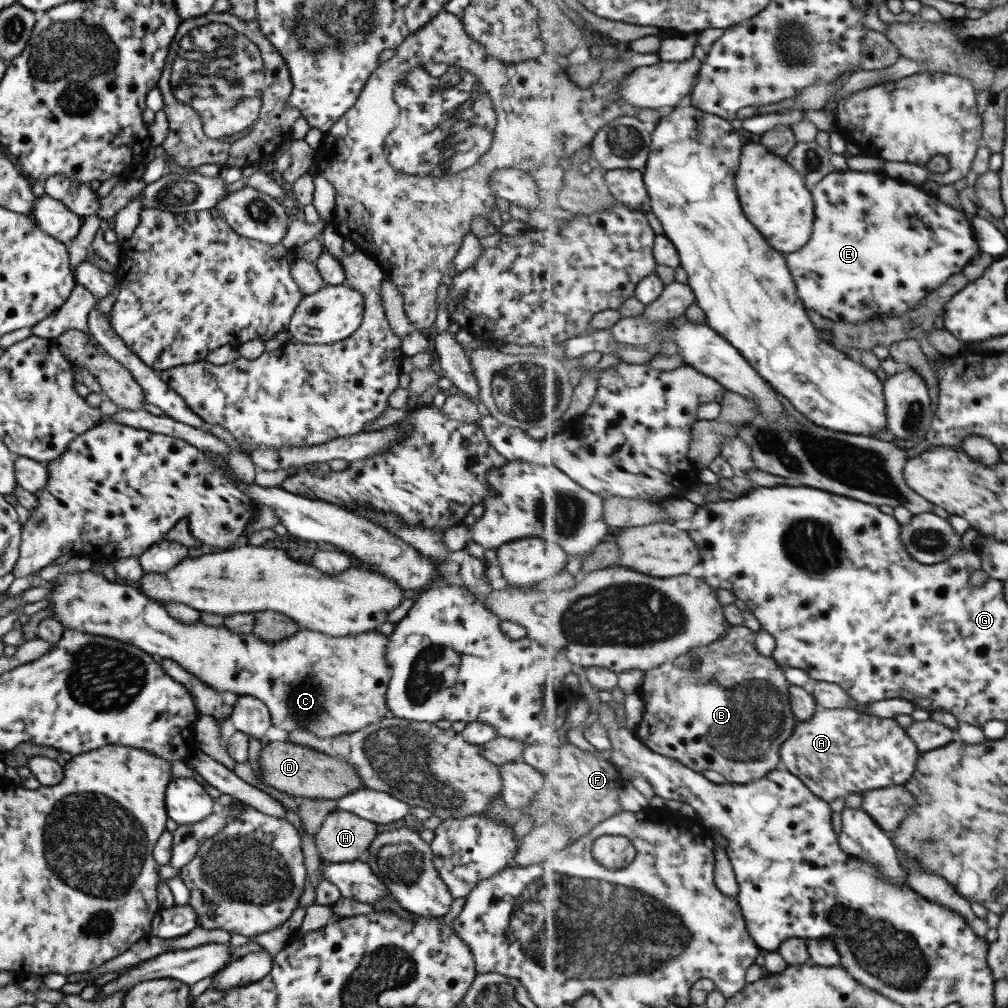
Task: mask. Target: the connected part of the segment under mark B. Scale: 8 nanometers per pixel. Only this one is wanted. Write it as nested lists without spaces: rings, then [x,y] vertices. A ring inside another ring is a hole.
[[[731,625],[724,637],[704,647],[695,647],[692,653],[681,655],[671,661],[664,662],[661,666],[646,671],[640,693],[646,702],[646,713],[636,734],[649,748],[663,756],[678,760],[681,764],[702,773],[703,770],[714,770],[721,774],[729,783],[747,784],[754,780],[771,775],[782,758],[780,748],[795,732],[799,720],[792,709],[792,696],[789,692],[789,679],[785,676],[784,667],[772,656],[762,656],[755,648],[755,633],[745,625]]]

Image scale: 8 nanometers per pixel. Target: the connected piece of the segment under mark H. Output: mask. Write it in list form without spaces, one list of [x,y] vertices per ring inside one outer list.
[[[337,809],[323,816],[322,824],[314,835],[315,847],[322,862],[360,860],[379,830],[375,823]]]

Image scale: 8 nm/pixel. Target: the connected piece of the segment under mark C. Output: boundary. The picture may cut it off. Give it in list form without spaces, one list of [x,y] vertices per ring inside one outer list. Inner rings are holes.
[[[75,570],[59,577],[56,585],[46,594],[49,599],[46,608],[62,628],[64,626],[131,644],[156,659],[174,660],[208,687],[219,692],[258,698],[267,707],[270,726],[281,728],[285,732],[306,728],[317,738],[331,738],[345,732],[357,732],[389,715],[385,704],[385,691],[390,679],[390,666],[385,658],[389,637],[377,633],[376,630],[349,636],[329,636],[299,628],[289,638],[264,642],[250,632],[235,634],[227,632],[225,628],[213,628],[203,624],[183,626],[138,588],[112,583],[93,570]]]

